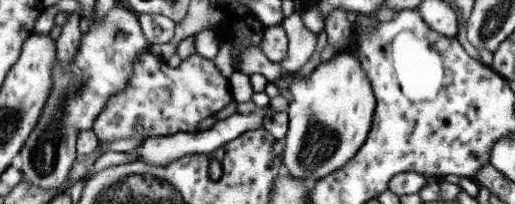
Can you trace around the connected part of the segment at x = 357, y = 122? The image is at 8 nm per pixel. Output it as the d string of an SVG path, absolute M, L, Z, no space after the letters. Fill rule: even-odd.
M249 45L241 49L236 54L236 70L239 73L262 74L269 82L276 79L285 79L287 92L291 93L293 99L288 102L288 126L285 137L282 141L284 145L283 151L280 153L280 162L285 173L289 177L300 181L304 186L311 187L320 177L325 177L341 166L345 165L357 153L357 150L363 145L367 139L367 134L371 130L371 119L373 109L375 108L375 97L371 90L371 85L360 67L360 62L351 51L350 47L335 53L335 55L325 56L322 62L313 69L307 76L303 78L294 78L291 72L282 72L282 67L277 62L267 60L267 57L256 49L253 45Z

